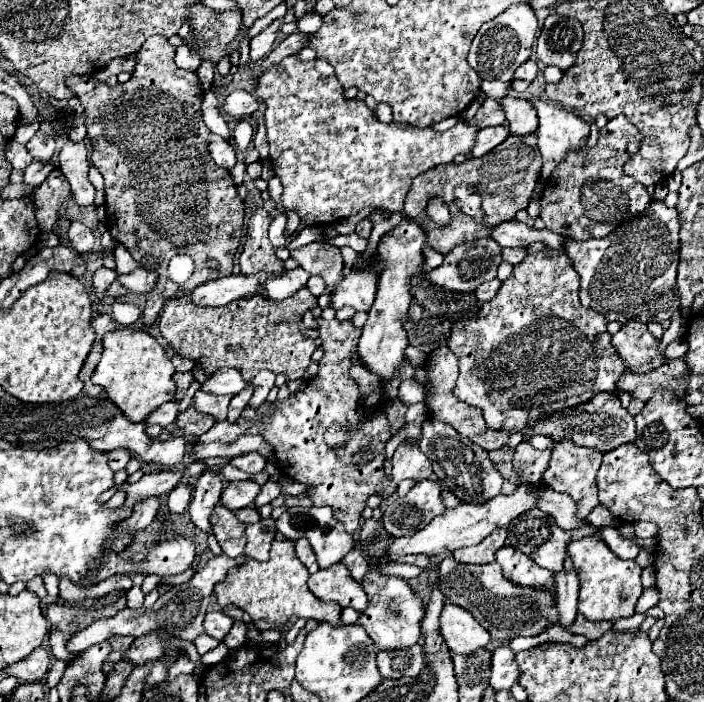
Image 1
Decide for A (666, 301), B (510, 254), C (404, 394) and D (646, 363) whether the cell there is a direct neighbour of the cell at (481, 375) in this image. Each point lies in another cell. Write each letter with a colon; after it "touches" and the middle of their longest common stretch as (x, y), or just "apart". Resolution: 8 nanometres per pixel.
A: touches (579, 289)
B: touches (520, 261)
C: apart
D: touches (618, 353)

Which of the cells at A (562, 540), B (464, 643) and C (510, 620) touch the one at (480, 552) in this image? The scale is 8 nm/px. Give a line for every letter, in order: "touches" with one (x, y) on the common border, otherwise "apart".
A: touches (506, 535)
B: apart
C: touches (470, 563)

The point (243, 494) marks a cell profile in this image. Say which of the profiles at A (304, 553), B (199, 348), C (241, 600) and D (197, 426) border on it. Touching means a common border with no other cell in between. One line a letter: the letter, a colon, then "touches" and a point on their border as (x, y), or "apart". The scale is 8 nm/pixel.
A: apart
B: apart
C: apart
D: apart

